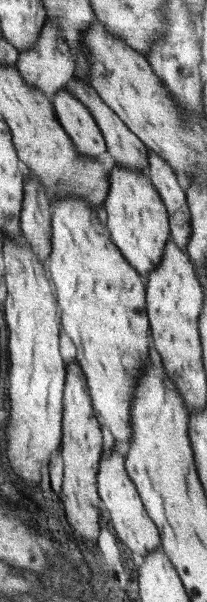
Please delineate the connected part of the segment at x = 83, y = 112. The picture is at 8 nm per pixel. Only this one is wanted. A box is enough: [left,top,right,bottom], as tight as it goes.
[52,90,107,159]

